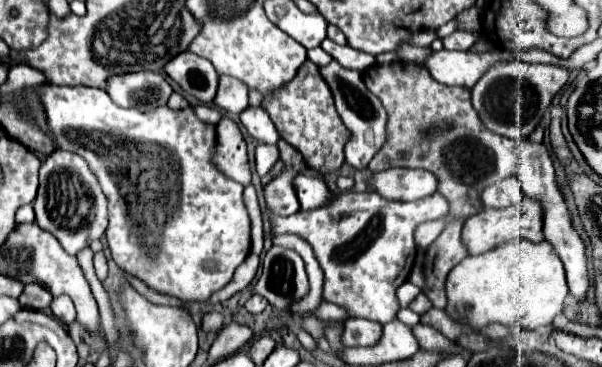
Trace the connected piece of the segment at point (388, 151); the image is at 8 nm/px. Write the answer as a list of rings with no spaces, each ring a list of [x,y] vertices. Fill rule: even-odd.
[[[391,62],[389,66],[373,64],[363,72],[363,80],[367,88],[381,98],[389,114],[389,140],[381,148],[379,156],[369,162],[367,168],[371,172],[393,166],[425,168],[433,172],[437,176],[437,192],[449,200],[453,216],[463,220],[483,210],[479,196],[491,180],[517,174],[517,142],[491,134],[481,124],[471,106],[471,94],[467,88],[441,86],[425,66],[413,62]],[[433,122],[449,122],[451,128],[445,130],[445,134],[437,134],[437,138],[425,138],[425,142],[421,142],[421,130],[425,130],[425,126],[433,126]]]

